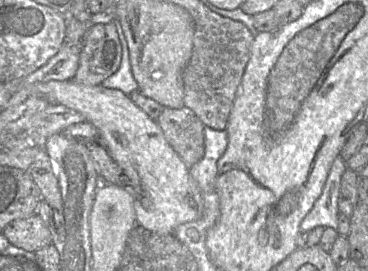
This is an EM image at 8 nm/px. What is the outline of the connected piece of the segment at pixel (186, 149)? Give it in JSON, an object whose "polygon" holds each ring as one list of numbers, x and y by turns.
{"polygon":[[185,106,179,109,163,108,156,122,188,168,202,159,205,126,193,111]]}

